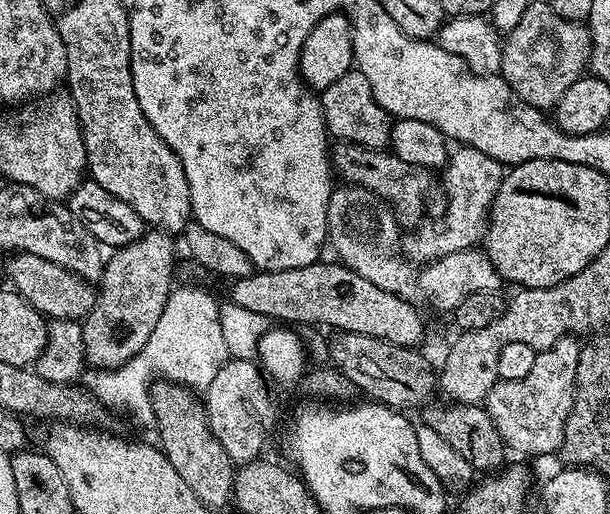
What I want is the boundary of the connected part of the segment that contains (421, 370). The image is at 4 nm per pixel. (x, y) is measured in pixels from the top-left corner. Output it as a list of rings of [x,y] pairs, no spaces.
[[[336,332],[333,335],[328,343],[331,365],[341,374],[345,374],[357,391],[365,390],[368,393],[365,395],[371,401],[379,402],[381,406],[390,406],[393,410],[412,412],[415,406],[422,405],[431,396],[432,389],[437,389],[438,378],[434,373],[434,366],[432,370],[431,364],[419,354],[419,349],[390,344],[374,336],[362,336],[358,332]]]

